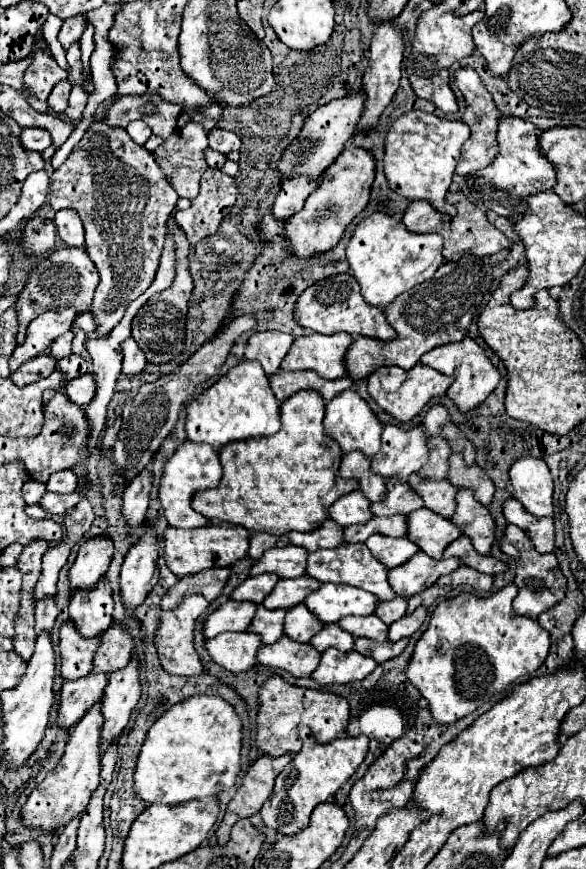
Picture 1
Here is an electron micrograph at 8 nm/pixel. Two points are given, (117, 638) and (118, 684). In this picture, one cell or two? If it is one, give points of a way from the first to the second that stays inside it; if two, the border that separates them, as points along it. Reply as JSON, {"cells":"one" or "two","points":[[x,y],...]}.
{"cells":"two","points":[[107,674],[118,671],[123,667],[126,667],[127,663],[129,663],[130,658],[133,654]]}

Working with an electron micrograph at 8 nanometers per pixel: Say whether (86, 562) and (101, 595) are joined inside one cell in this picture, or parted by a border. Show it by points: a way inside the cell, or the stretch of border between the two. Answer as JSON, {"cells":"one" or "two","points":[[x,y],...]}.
{"cells":"two","points":[[72,592],[76,592],[79,589],[94,588],[95,583],[99,581],[99,579],[105,574]]}

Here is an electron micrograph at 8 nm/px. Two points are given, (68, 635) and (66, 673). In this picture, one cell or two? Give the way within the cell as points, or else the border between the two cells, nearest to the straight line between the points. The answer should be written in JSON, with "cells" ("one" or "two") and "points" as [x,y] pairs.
{"cells":"one","points":[[71,654]]}

